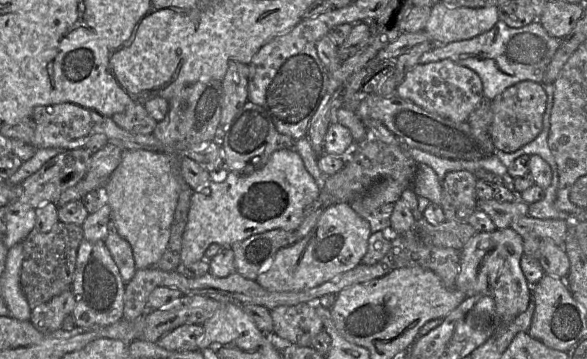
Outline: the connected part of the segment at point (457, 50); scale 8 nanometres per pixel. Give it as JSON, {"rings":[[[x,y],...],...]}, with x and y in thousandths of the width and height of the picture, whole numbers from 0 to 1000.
{"rings":[[[850,56],[835,84],[802,109],[741,125],[716,159],[712,178],[763,164],[797,187],[818,214],[826,276],[838,279],[886,226],[925,231],[930,192],[954,117],[956,111],[937,100],[917,56],[886,78],[867,75]]]}

